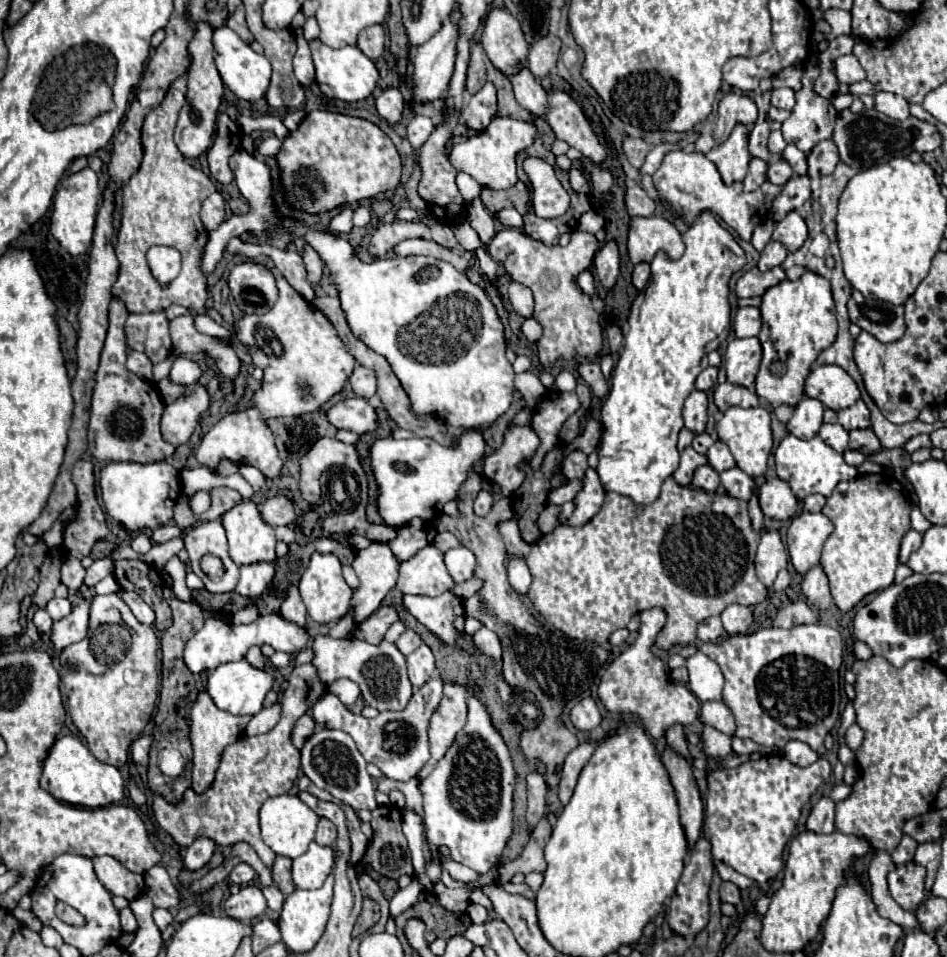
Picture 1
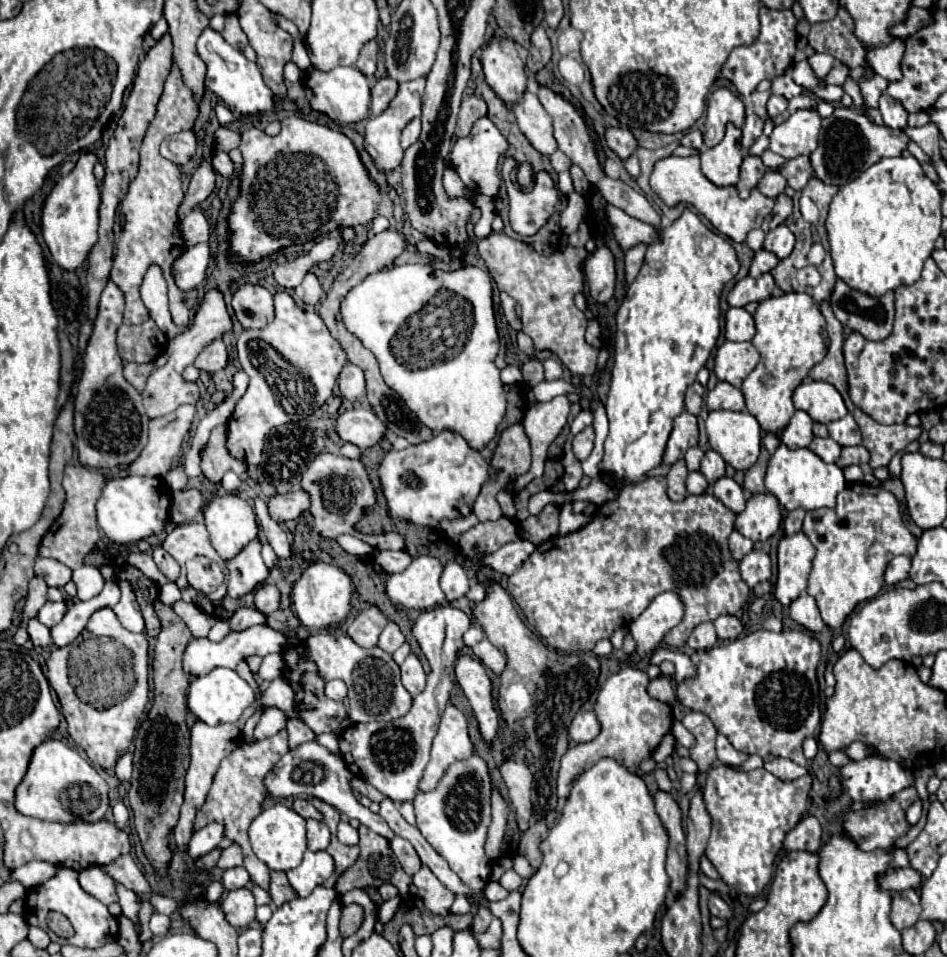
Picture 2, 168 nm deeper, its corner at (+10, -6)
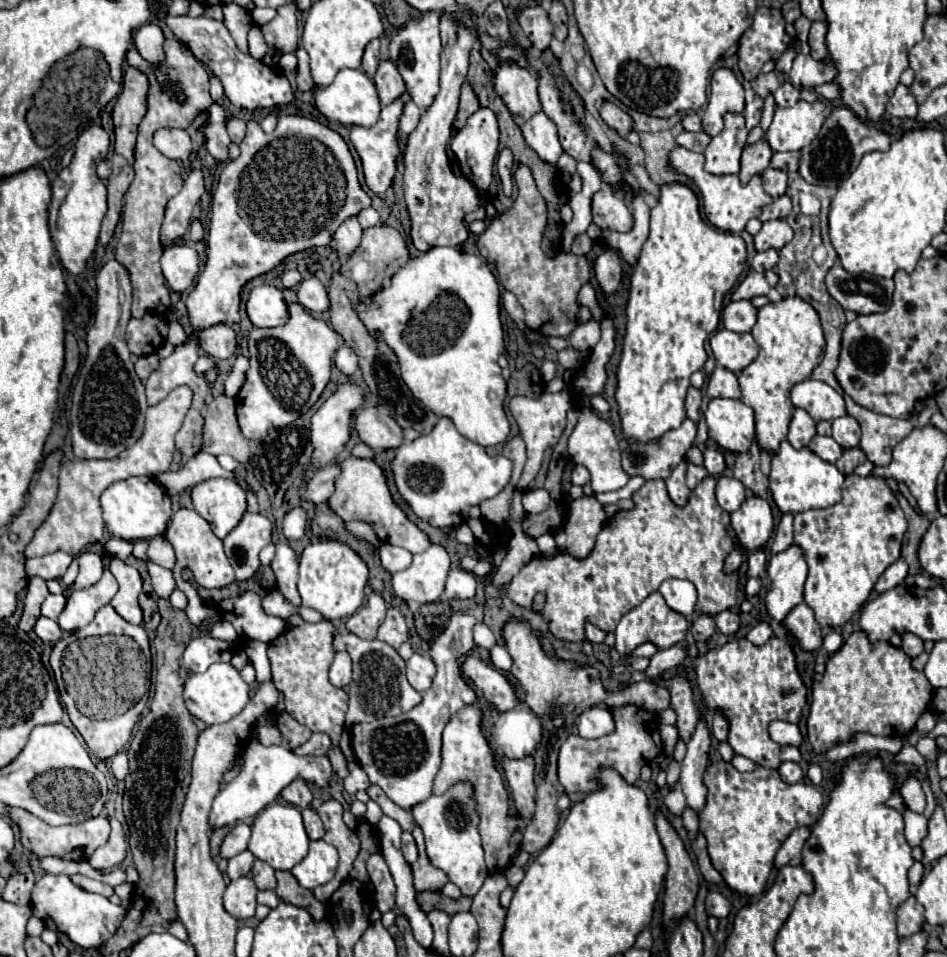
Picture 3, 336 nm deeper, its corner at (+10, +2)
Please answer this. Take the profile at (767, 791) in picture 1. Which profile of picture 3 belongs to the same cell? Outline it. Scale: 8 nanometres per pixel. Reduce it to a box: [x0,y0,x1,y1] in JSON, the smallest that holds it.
[699,760,823,896]

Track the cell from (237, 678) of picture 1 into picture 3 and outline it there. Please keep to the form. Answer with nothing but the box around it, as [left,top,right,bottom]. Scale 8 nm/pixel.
[183,662,249,724]

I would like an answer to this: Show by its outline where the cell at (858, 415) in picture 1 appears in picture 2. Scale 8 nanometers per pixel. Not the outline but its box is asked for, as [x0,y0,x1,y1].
[827,414,861,446]

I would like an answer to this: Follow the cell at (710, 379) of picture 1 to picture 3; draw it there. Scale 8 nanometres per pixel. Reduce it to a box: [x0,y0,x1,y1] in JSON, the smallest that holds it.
[685,388,701,422]

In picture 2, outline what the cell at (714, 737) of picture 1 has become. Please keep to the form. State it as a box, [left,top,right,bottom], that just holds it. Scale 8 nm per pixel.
[671,720,695,748]

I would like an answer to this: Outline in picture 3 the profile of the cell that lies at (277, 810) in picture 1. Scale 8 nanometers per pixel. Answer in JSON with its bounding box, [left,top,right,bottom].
[249,804,309,870]

